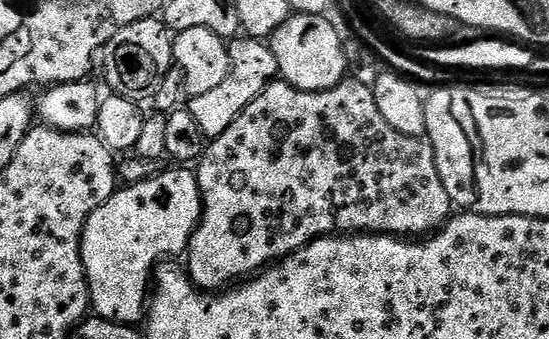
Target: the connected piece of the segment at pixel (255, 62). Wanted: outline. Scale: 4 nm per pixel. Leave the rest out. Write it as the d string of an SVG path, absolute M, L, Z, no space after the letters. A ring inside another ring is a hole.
M235 37L229 40L228 46L230 48L228 77L224 77L224 82L216 89L211 89L209 93L192 95L188 99L190 102L188 109L207 140L220 137L220 133L224 133L224 129L228 129L228 125L232 125L232 121L236 121L236 117L240 117L240 113L244 113L244 109L248 109L248 105L252 105L252 101L260 97L260 93L264 93L267 85L279 78L276 57L269 42L249 37Z

